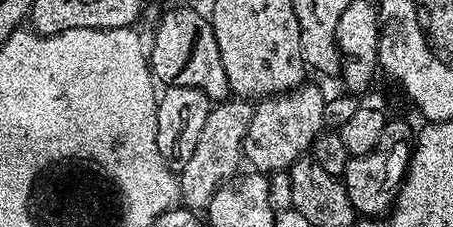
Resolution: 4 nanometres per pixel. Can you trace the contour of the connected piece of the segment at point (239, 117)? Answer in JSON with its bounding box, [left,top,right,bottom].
[179,97,255,210]

